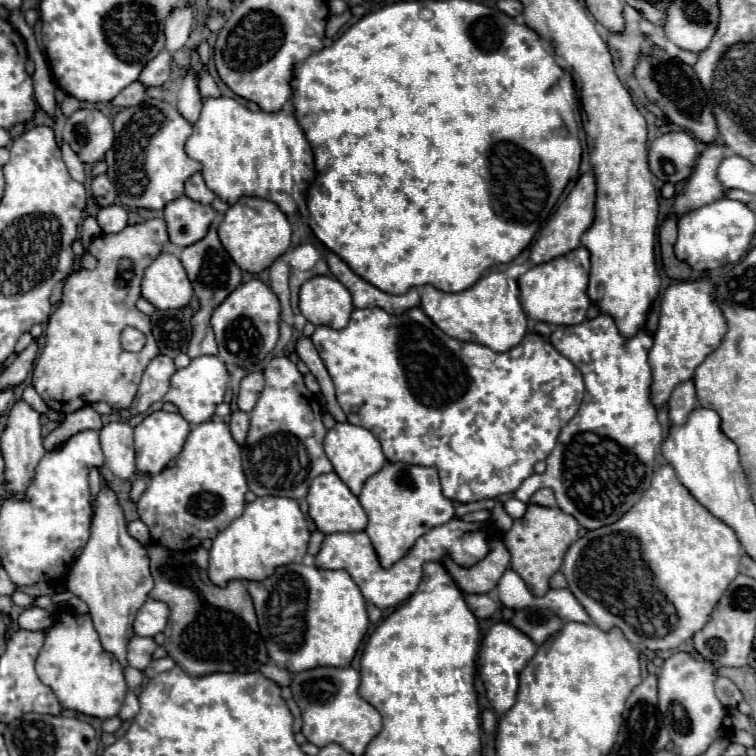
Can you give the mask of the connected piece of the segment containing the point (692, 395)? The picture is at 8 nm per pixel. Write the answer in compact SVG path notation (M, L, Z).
M686 381L680 383L674 391L672 397L668 401L668 419L672 425L684 425L688 415L698 407L698 399L696 399L696 391L694 391L694 383Z

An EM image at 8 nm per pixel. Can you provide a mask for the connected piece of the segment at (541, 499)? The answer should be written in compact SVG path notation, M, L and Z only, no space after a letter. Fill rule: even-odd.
M540 489L530 497L530 501L538 503L538 505L544 505L544 507L554 507L556 505L556 495L554 495L552 489Z

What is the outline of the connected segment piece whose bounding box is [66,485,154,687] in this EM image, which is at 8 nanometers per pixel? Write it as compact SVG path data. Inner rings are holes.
M102 485L96 497L98 509L92 519L90 539L82 551L82 555L72 565L70 573L66 575L66 589L86 601L90 607L90 615L94 621L94 629L100 635L102 647L116 657L116 661L124 667L124 677L128 687L142 685L142 671L130 667L126 659L126 647L134 637L134 619L138 609L148 599L148 593L154 585L148 569L148 553L144 545L132 539L126 531L124 513L116 503L116 495Z

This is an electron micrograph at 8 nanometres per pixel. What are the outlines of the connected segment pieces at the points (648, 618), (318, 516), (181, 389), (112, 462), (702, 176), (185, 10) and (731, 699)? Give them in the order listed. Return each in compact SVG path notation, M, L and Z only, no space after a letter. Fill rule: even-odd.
M662 465L650 489L616 523L586 531L568 547L562 573L572 595L602 631L618 627L632 645L670 651L708 623L712 609L738 575L742 555L736 533L688 493L672 465Z
M324 473L318 475L306 495L308 501L308 515L310 519L316 523L316 529L322 531L324 535L328 533L356 533L356 531L364 531L368 519L366 513L362 509L362 505L358 503L358 499L350 493L350 489L342 483L342 479L336 473Z
M206 355L200 359L192 359L188 367L178 369L172 379L170 379L170 389L164 395L166 403L172 403L178 407L178 413L188 421L188 423L204 423L208 419L212 419L214 409L218 403L222 403L224 399L224 391L228 385L228 373L224 363L220 363L218 357Z
M124 421L106 423L100 431L100 445L110 471L122 481L130 481L136 475L132 427Z
M706 147L696 163L696 171L686 181L682 191L674 197L674 209L668 217L680 217L702 205L708 205L724 195L724 187L716 177L716 169L722 161L720 147Z
M188 3L172 11L166 23L166 49L168 51L174 53L180 47L184 47L188 33L192 29L192 21L194 21L194 11Z
M726 677L716 679L716 697L726 709L736 709L736 705L742 701L740 689Z

